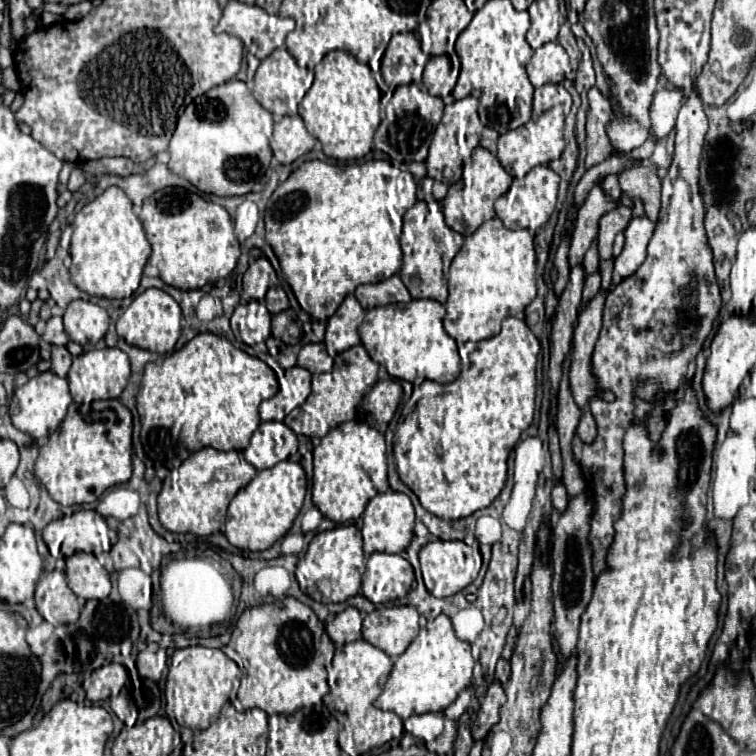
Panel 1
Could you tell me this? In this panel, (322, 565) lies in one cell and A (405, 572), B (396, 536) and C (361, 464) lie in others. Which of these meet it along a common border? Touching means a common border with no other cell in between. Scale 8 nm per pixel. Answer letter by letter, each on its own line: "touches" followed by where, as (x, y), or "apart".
A: touches (363, 574)
B: touches (362, 541)
C: touches (347, 522)

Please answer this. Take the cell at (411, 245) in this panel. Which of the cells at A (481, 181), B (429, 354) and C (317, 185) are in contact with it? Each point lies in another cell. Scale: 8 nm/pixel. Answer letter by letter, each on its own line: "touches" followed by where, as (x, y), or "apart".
A: touches (447, 223)
B: touches (429, 298)
C: touches (400, 235)

